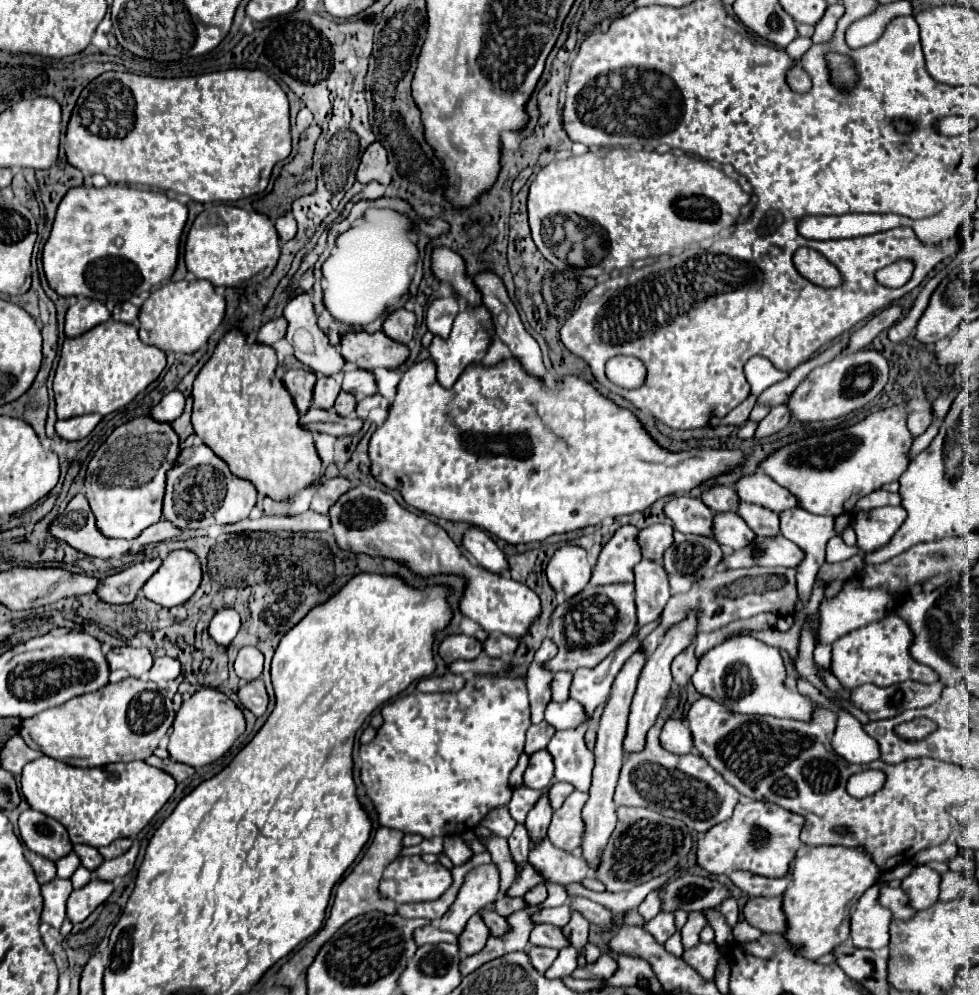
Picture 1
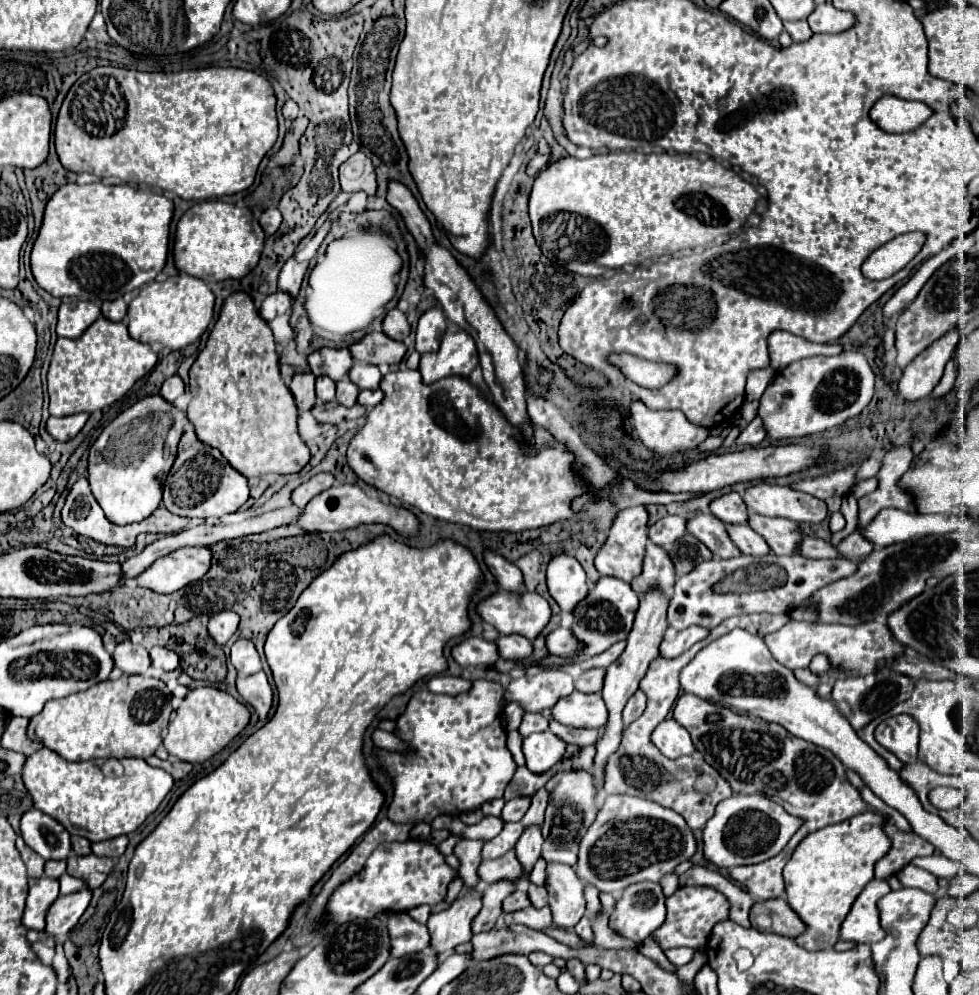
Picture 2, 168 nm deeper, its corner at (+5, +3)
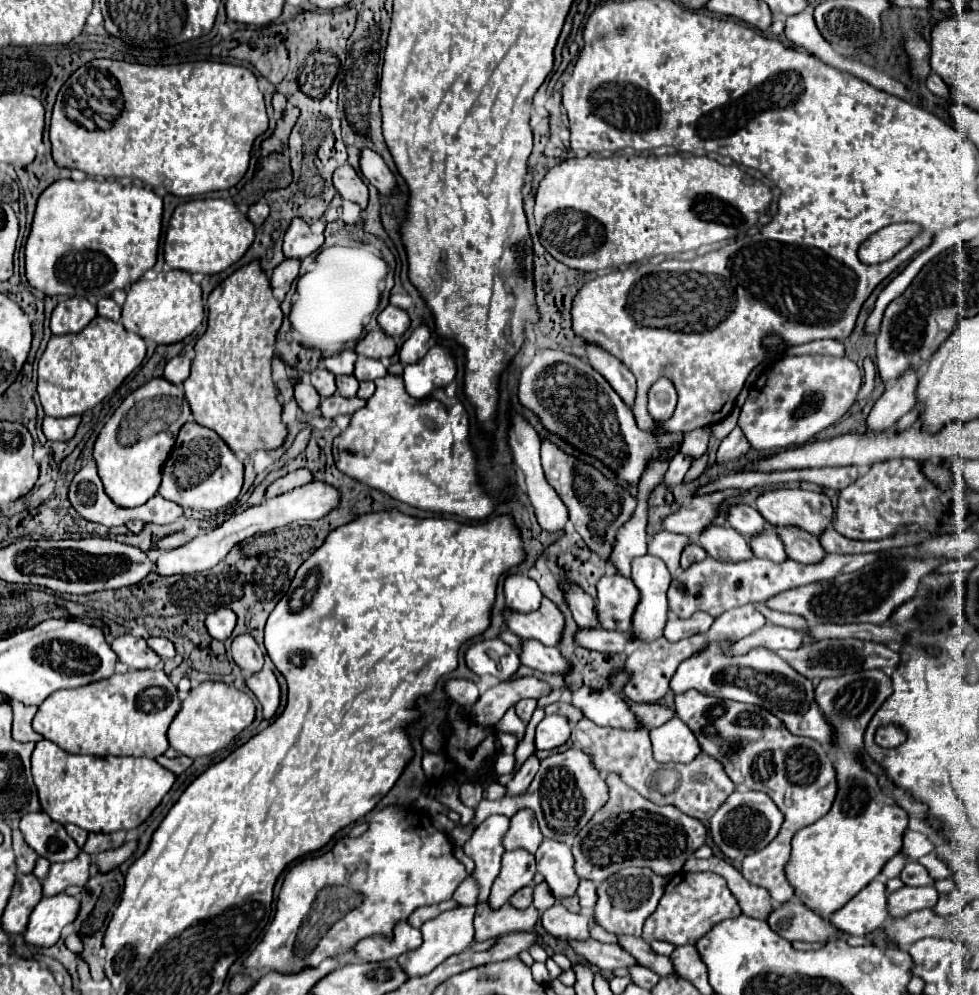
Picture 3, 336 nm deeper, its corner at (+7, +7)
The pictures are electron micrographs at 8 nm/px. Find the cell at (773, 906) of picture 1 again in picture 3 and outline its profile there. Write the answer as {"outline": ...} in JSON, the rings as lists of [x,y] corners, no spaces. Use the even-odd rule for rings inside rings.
{"outline":[[[797,899],[777,905],[769,913],[767,923],[787,941],[827,941],[837,931]]]}

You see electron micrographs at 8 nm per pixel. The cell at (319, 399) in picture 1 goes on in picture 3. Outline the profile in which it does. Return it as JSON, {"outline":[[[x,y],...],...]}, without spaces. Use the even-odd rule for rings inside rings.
{"outline":[[[317,367],[311,373],[311,383],[321,397],[331,397],[335,393],[335,375],[323,367]]]}

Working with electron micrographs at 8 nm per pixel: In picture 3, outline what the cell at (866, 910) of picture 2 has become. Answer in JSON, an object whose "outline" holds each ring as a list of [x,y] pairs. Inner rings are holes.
{"outline":[[[871,881],[841,911],[829,917],[833,927],[841,929],[847,935],[861,937],[873,933],[875,929],[881,929],[887,919],[887,893],[881,881]]]}

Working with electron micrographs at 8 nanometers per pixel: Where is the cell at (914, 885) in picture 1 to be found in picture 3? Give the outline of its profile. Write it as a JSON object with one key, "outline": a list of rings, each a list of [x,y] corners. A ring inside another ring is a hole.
{"outline":[[[909,861],[899,877],[905,885],[933,885],[933,879],[929,877],[927,869],[917,861]]]}

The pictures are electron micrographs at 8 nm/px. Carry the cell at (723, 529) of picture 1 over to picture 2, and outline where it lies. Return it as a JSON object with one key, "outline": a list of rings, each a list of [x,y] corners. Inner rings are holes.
{"outline":[[[747,523],[745,525],[729,525],[727,533],[731,535],[731,541],[739,547],[743,555],[767,555],[771,549],[765,543],[765,539],[755,533]]]}

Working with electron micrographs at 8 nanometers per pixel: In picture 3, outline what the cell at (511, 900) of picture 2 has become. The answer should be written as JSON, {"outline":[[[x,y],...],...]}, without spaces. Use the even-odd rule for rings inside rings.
{"outline":[[[523,887],[523,889],[519,889],[511,899],[509,899],[509,903],[513,905],[513,907],[517,907],[517,909],[525,909],[525,907],[529,907],[531,903],[533,903],[533,887]]]}

